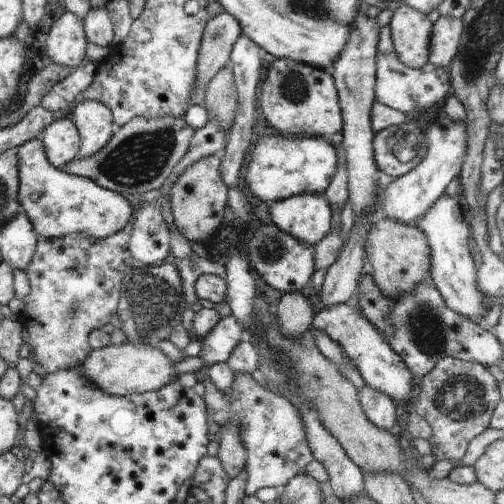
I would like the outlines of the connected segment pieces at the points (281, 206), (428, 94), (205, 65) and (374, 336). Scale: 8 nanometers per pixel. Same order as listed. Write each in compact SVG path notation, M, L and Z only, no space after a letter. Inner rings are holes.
M297 194L268 204L268 210L279 230L309 246L331 230L331 211L323 194Z
M385 25L378 30L376 42L374 72L374 98L375 102L385 104L389 108L399 112L411 112L411 110L423 110L442 101L451 93L449 75L443 68L425 63L421 68L412 69L399 62L391 42L389 26Z
M227 13L215 15L207 22L198 50L197 81L191 104L204 106L206 84L219 68L231 67L230 52L239 35L239 24Z
M352 302L327 308L317 307L311 327L323 332L329 340L343 350L367 386L383 392L395 403L407 402L411 398L414 384L411 382L409 370L405 368L397 353L387 346L382 334L375 330L375 327L360 314L360 310Z

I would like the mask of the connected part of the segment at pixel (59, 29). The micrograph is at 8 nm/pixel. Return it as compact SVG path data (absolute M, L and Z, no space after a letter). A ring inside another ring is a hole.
M69 11L53 22L47 31L46 54L52 62L77 69L87 59L85 46L90 40L87 38L83 18Z

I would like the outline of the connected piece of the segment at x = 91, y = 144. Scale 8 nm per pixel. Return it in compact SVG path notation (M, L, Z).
M94 99L75 105L69 114L78 126L82 149L78 158L91 158L114 137L116 124L110 107Z

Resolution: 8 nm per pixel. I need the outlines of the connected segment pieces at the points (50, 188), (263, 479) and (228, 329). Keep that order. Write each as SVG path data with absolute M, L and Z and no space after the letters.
M42 140L26 142L18 147L18 152L19 202L38 234L43 234L47 238L87 234L91 238L104 239L123 230L129 230L135 210L121 193L109 190L90 178L67 174L66 171L53 166Z
M195 371L196 382L203 384L203 398L207 404L209 418L223 426L225 422L235 422L239 428L239 440L246 450L245 466L247 480L244 492L253 495L259 488L273 486L278 490L313 460L311 450L305 442L303 426L297 410L283 396L261 388L251 376L235 374L231 388L224 394L216 390L211 380Z
M233 315L220 317L218 324L199 341L199 358L205 366L224 363L241 337L240 324Z

